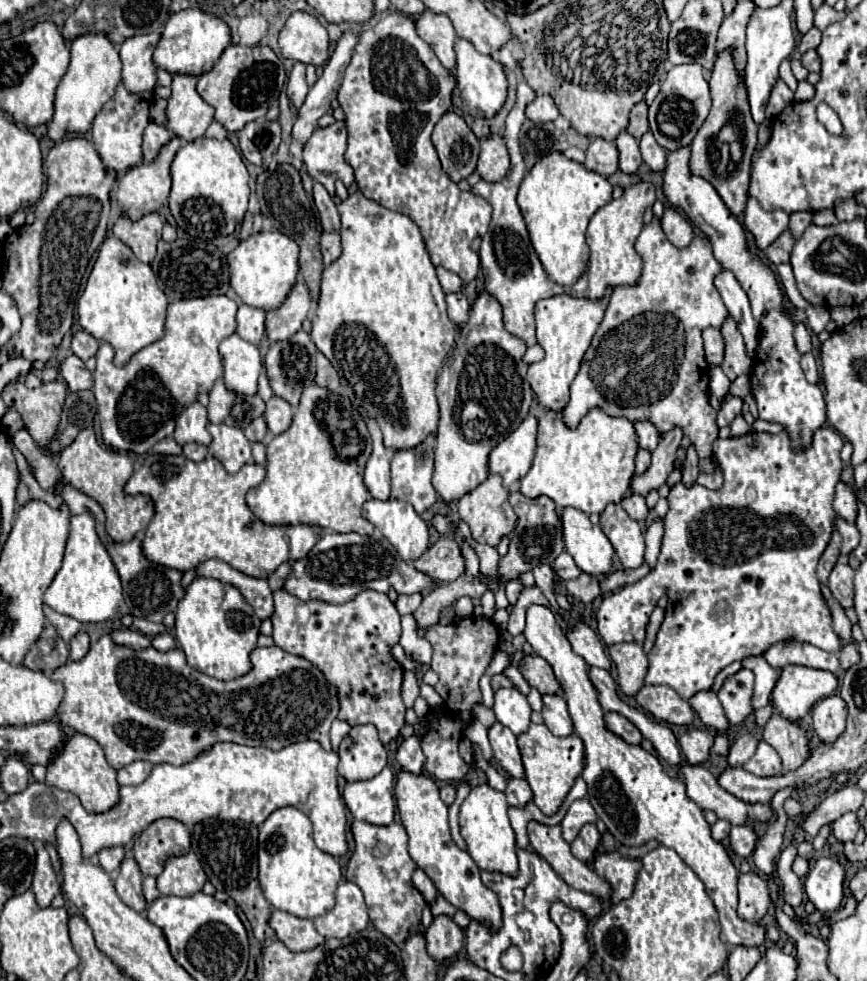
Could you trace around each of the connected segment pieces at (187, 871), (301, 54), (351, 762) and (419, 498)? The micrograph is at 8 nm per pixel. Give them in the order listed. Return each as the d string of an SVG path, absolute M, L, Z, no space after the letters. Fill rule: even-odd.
M192 851L182 857L172 857L158 875L158 889L162 895L192 897L194 893L202 891L204 883L206 873Z
M304 11L292 13L278 37L282 57L306 65L322 65L328 59L328 45L326 29Z
M374 725L352 727L340 743L338 773L346 781L376 777L386 767L386 751L378 741Z
M428 443L408 451L396 451L392 457L392 497L410 503L422 515L436 501L432 469L434 449Z

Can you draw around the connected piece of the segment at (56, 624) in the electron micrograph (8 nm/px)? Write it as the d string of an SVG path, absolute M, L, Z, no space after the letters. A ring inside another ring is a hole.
M44 609L44 615L48 619L48 623L58 631L58 635L68 643L80 629L82 625L78 621L74 621L72 617L62 617L60 613L54 613L54 609Z

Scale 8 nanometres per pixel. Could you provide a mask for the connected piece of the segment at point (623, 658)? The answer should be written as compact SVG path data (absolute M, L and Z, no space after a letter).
M636 641L632 643L616 643L608 647L608 653L618 669L618 683L624 695L636 695L644 685L644 677L648 673L648 657L644 647Z

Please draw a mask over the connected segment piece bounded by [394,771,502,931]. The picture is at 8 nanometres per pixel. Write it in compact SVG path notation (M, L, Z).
M402 771L396 779L394 793L396 793L402 825L406 827L410 837L408 851L414 863L434 881L438 893L446 901L450 901L456 909L464 911L470 919L486 925L492 931L498 931L502 927L502 909L498 895L480 881L480 869L472 861L468 851L460 849L452 841L450 825L448 825L448 807L442 803L434 779L430 779L426 773L414 775Z

